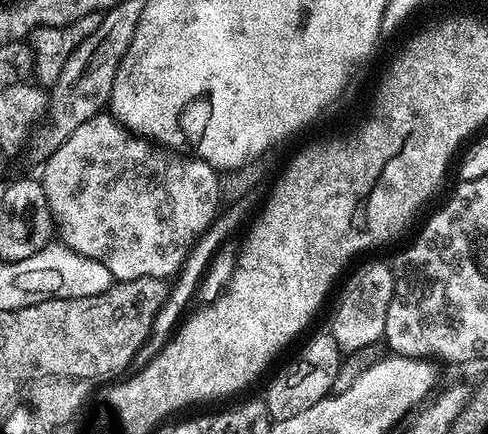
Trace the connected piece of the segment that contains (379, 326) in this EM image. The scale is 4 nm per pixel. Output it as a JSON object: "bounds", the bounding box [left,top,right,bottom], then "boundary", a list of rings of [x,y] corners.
{"bounds":[330,261,396,355],"boundary":[[[368,261],[360,265],[352,274],[347,274],[348,282],[340,293],[340,302],[336,305],[336,314],[332,317],[330,332],[338,343],[341,354],[347,355],[358,351],[358,347],[366,347],[370,343],[380,341],[386,327],[386,311],[390,307],[390,299],[394,295],[396,275],[391,264],[384,261]]]}

